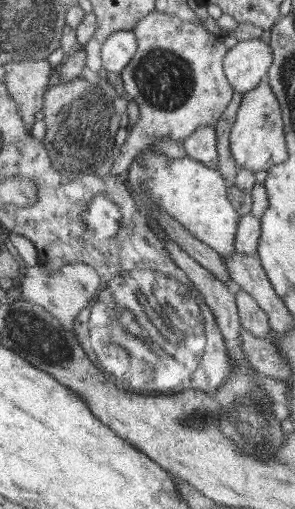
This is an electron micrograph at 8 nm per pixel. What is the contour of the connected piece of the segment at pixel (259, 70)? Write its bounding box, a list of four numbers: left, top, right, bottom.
[223,38,274,94]

